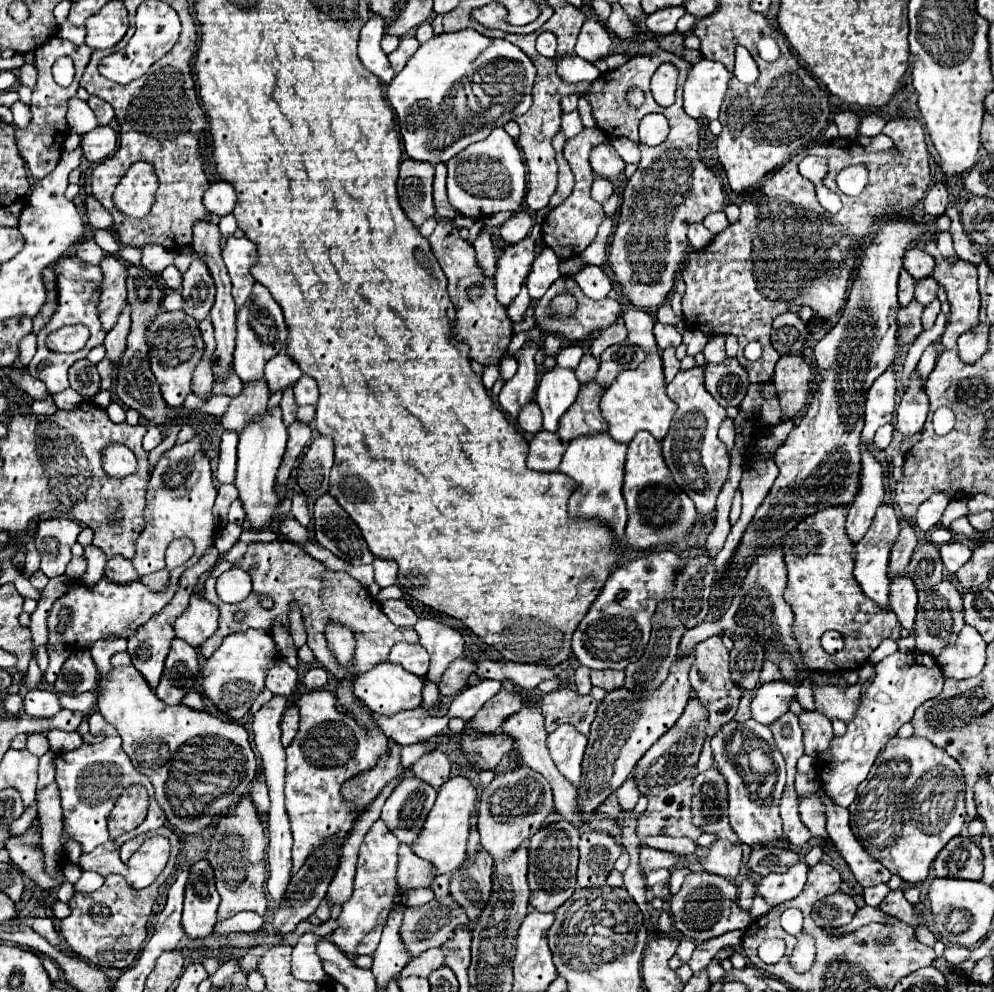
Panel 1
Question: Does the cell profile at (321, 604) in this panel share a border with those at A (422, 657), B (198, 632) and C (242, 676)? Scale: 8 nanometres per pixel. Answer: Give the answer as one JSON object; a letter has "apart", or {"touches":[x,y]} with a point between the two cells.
{"A":{"touches":[399,642]},"B":{"touches":[214,606]},"C":{"touches":[222,641]}}

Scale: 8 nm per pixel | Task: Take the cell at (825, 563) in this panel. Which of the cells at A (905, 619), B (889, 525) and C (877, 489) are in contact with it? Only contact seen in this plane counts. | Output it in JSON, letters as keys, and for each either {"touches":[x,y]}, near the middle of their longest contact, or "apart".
{"A":{"touches":[896,617]},"B":{"touches":[860,585]},"C":{"touches":[845,527]}}

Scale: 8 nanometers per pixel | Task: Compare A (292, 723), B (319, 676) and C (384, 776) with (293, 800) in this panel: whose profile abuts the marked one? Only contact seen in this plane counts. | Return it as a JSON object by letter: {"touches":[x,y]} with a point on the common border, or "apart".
{"A":{"touches":[298,723]},"B":{"touches":[313,689]},"C":{"touches":[357,774]}}

